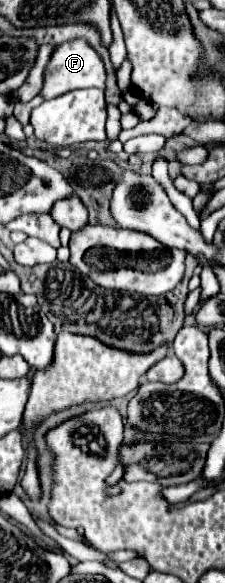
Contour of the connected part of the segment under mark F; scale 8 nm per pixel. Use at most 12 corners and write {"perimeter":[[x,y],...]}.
{"perimeter":[[84,39],[54,47],[40,97],[104,89],[106,71]]}

